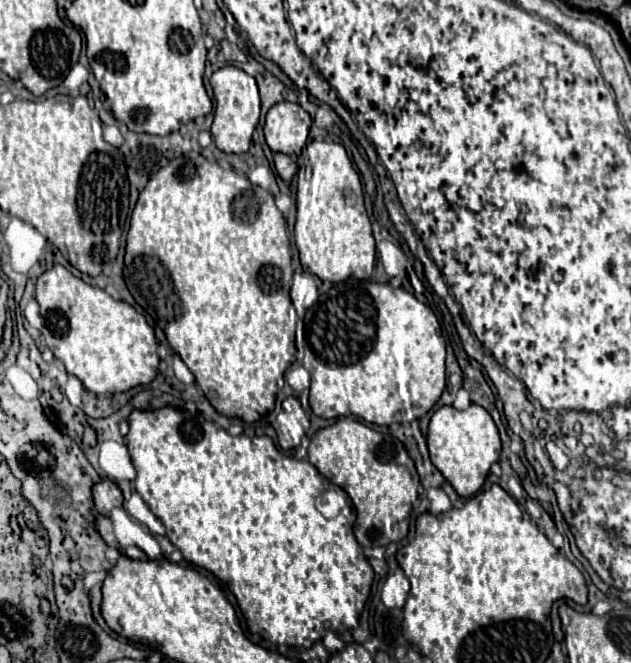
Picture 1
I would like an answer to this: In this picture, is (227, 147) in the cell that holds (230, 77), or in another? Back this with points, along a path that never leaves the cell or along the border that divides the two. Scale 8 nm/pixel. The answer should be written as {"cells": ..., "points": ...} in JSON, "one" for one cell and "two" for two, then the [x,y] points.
{"cells":"one","points":[[231,95],[227,121]]}

